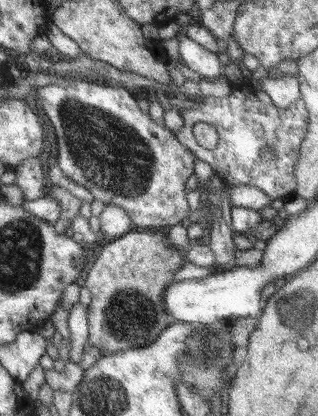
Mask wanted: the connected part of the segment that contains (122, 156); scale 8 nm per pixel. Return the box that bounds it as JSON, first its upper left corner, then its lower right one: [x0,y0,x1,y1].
[37,77,195,228]

